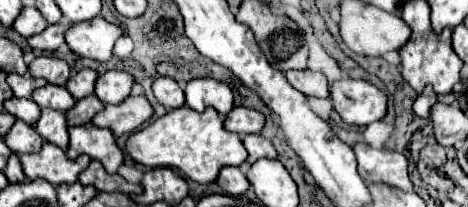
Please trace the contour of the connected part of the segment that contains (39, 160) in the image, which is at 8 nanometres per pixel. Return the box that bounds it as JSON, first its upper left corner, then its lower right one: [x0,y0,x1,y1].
[19,142,91,186]

